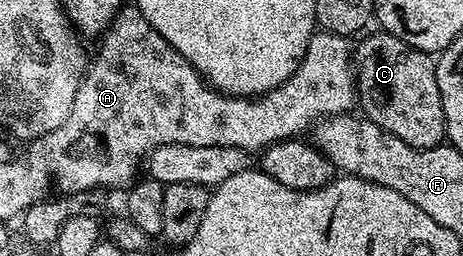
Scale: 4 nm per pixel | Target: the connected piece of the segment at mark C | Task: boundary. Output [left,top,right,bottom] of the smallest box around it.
[356,32,446,149]

